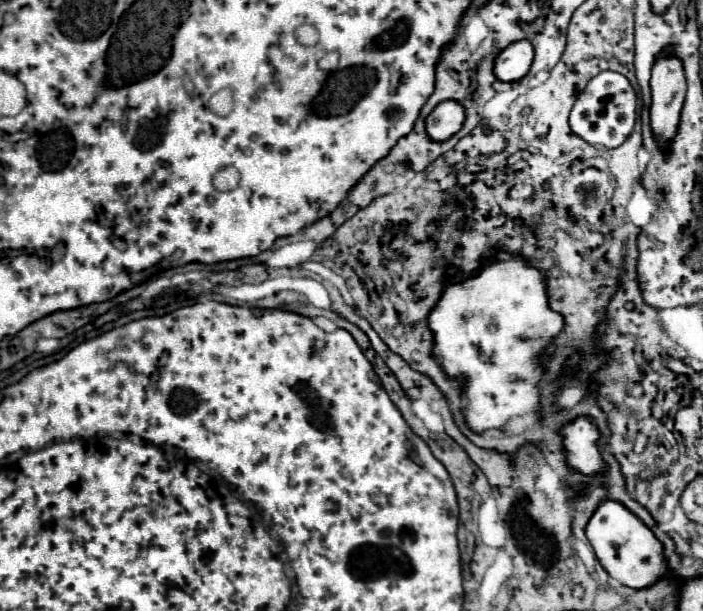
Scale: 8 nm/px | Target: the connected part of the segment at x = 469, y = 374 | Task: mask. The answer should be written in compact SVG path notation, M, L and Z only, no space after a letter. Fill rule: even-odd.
M497 252L493 260L487 262L479 270L477 276L459 282L445 284L439 304L429 314L429 328L433 330L433 354L441 360L443 370L451 378L467 380L467 400L465 418L467 424L475 432L483 432L487 428L503 426L511 416L523 416L527 412L539 412L539 390L537 382L541 378L539 368L539 352L561 332L563 316L549 310L547 288L543 276L537 268L527 266L519 256ZM465 314L475 314L471 320L465 320ZM489 320L497 322L497 332L489 332ZM481 354L489 358L489 362L481 360Z

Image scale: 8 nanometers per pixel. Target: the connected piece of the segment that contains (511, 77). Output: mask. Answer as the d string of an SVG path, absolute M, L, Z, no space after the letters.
M527 40L513 42L495 58L493 74L501 82L517 82L529 72L531 62L533 62L533 46Z

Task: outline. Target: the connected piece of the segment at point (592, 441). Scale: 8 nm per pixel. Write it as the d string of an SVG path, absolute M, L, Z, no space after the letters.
M577 418L563 430L563 436L567 460L575 470L583 474L595 474L605 470L605 464L597 450L599 432L589 418Z

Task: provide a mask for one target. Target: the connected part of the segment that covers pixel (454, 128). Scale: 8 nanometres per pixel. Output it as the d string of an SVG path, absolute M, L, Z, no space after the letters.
M441 102L425 120L427 136L435 142L443 142L457 134L465 122L465 110L459 102Z

